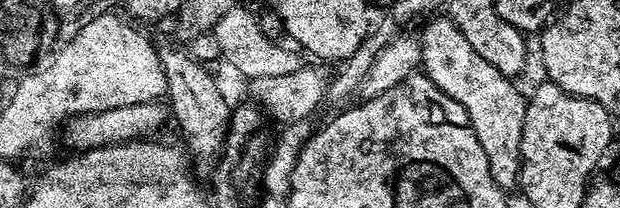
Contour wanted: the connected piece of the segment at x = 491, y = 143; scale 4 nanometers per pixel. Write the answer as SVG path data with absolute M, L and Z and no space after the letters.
M432 16L422 35L419 35L422 70L439 89L465 108L497 185L504 189L514 188L519 181L520 141L526 98L508 76L473 49L450 16L441 16Z

